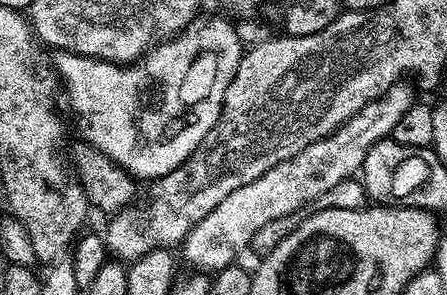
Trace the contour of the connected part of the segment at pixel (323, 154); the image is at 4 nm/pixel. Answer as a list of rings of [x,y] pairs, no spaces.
[[[400,80],[391,86],[383,97],[375,98],[365,108],[361,108],[345,124],[341,124],[329,136],[309,144],[297,156],[289,160],[281,160],[265,176],[257,176],[253,184],[245,184],[245,188],[237,188],[237,192],[229,192],[209,216],[201,219],[189,231],[181,243],[183,258],[189,265],[195,266],[199,272],[218,272],[232,265],[235,258],[244,249],[250,247],[257,228],[269,224],[269,220],[277,220],[280,216],[289,216],[293,212],[310,207],[329,188],[337,188],[346,178],[356,177],[365,164],[365,156],[369,156],[369,148],[383,138],[391,137],[393,128],[397,128],[401,116],[409,112],[413,105],[411,90],[406,81]]]

